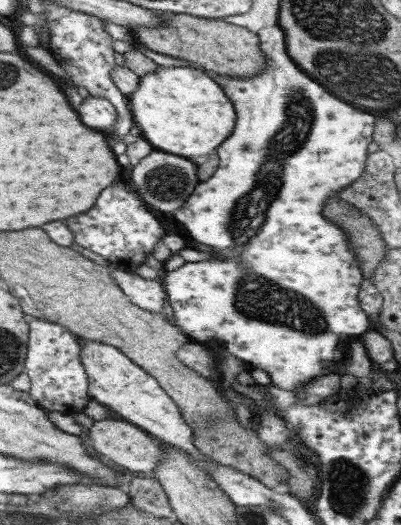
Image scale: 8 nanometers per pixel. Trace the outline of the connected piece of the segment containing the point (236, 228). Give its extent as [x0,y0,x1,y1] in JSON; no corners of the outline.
[161,25,376,396]

